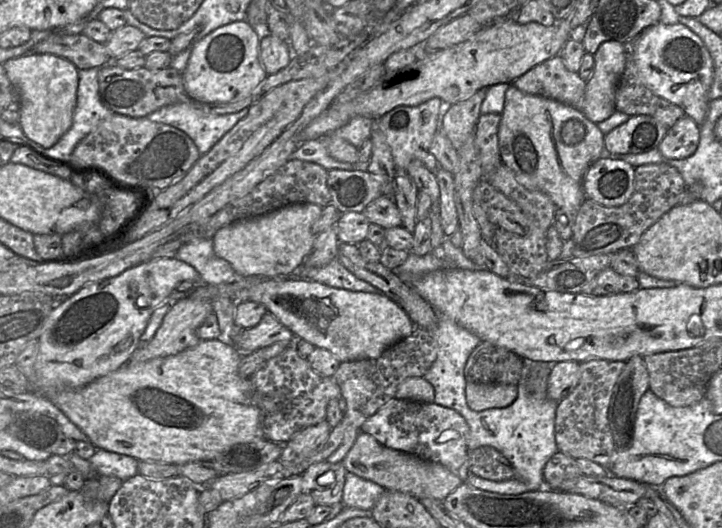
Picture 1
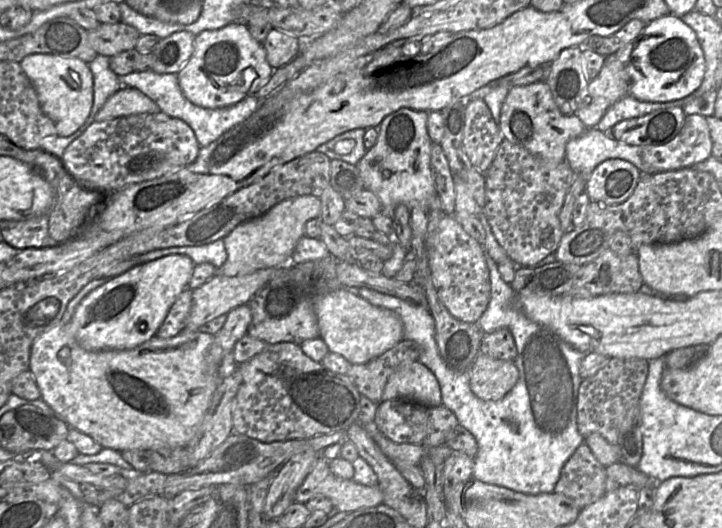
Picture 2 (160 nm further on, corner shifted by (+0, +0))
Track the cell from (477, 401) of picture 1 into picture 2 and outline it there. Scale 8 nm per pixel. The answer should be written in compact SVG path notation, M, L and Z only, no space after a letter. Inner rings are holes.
M479 353L471 366L470 387L473 394L482 400L502 399L513 389L518 379L519 371L514 361Z

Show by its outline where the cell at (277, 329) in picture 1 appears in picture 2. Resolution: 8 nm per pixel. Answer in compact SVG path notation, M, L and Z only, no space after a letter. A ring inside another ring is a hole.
M333 257L298 263L288 270L277 270L278 275L263 286L247 303L252 311L248 334L268 344L293 342L302 344L305 340L320 336L317 302L330 291L343 287L336 277Z

